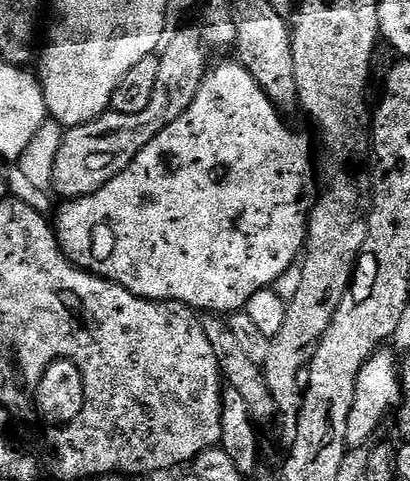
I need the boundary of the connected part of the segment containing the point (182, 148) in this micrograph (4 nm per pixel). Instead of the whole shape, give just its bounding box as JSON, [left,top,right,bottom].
[55,62,315,314]

